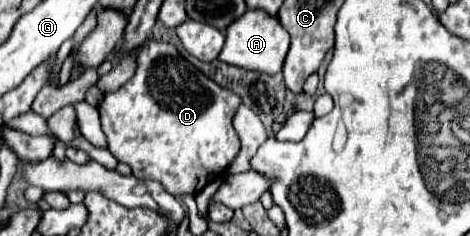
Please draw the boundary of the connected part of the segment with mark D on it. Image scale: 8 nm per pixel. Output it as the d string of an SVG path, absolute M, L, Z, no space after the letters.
M146 45L140 51L136 75L124 83L122 89L106 93L98 107L98 113L102 131L108 137L110 153L118 161L130 163L134 177L160 181L168 193L182 197L200 193L236 159L240 151L240 137L232 127L232 115L240 103L240 97L208 79L202 71L188 63L174 45Z

